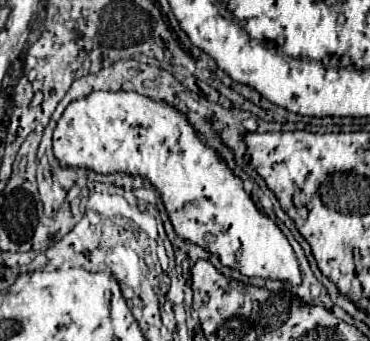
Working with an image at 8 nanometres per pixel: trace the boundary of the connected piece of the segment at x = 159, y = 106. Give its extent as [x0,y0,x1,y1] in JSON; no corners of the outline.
[53,91,301,285]

